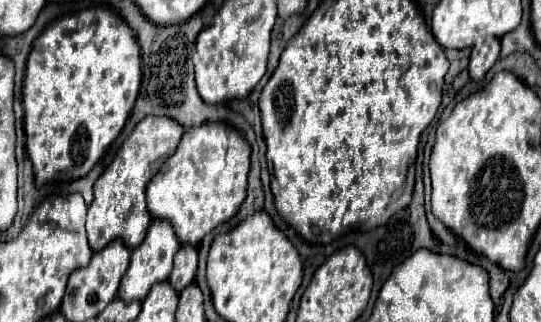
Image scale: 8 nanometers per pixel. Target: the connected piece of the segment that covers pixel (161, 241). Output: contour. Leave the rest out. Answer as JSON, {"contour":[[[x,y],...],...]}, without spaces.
{"contour":[[[152,220],[144,242],[132,250],[128,272],[124,274],[124,280],[120,282],[120,292],[118,292],[120,300],[124,300],[124,302],[140,300],[142,302],[154,284],[168,280],[170,270],[172,270],[172,260],[178,250],[180,250],[180,242],[176,240],[172,226],[166,220]]]}

